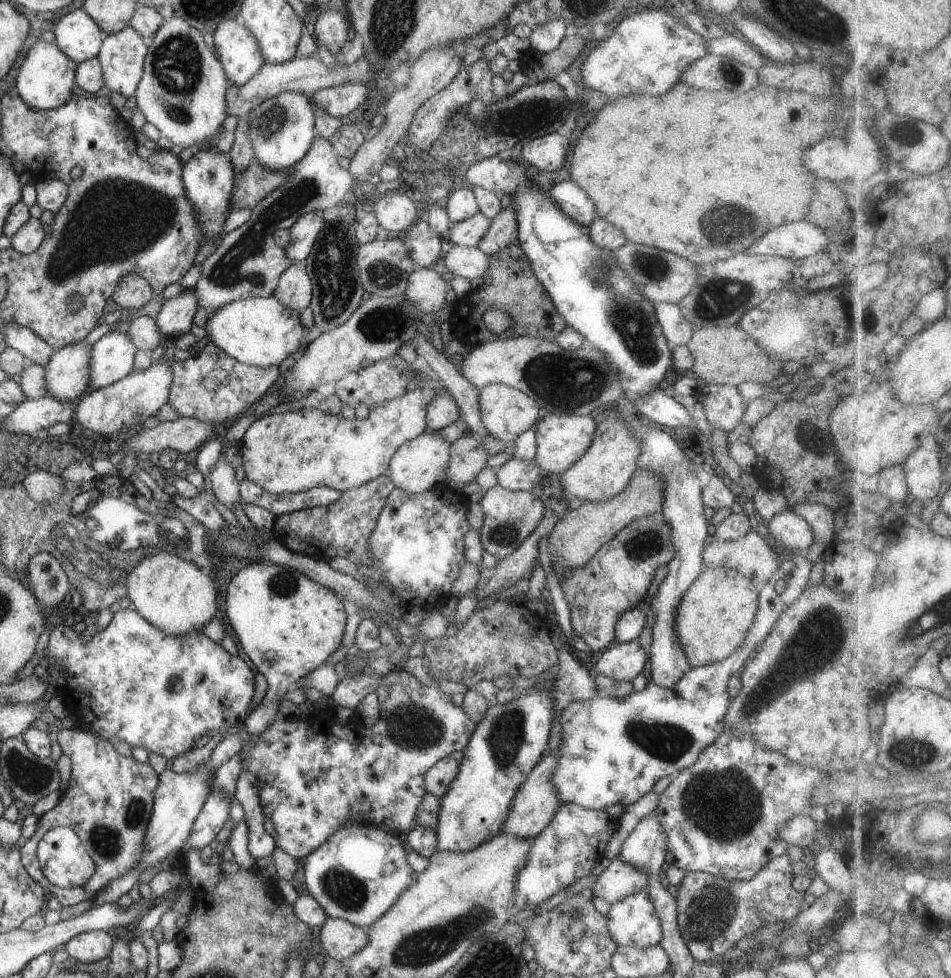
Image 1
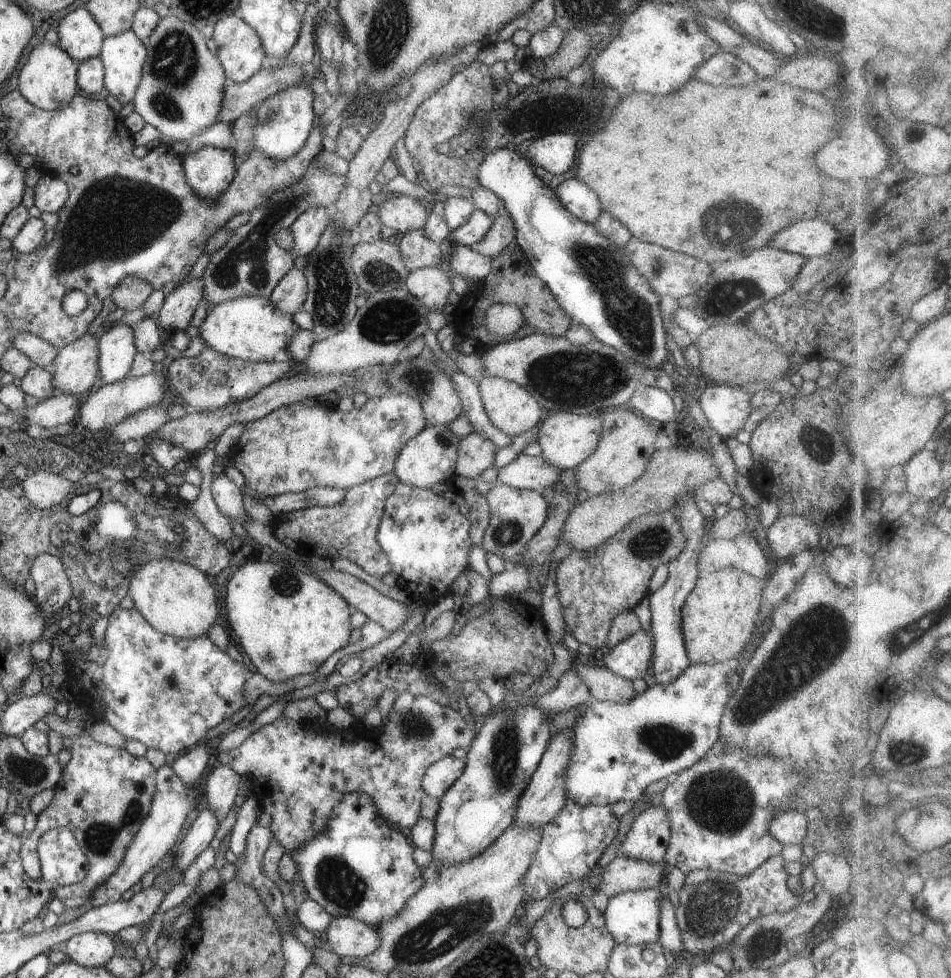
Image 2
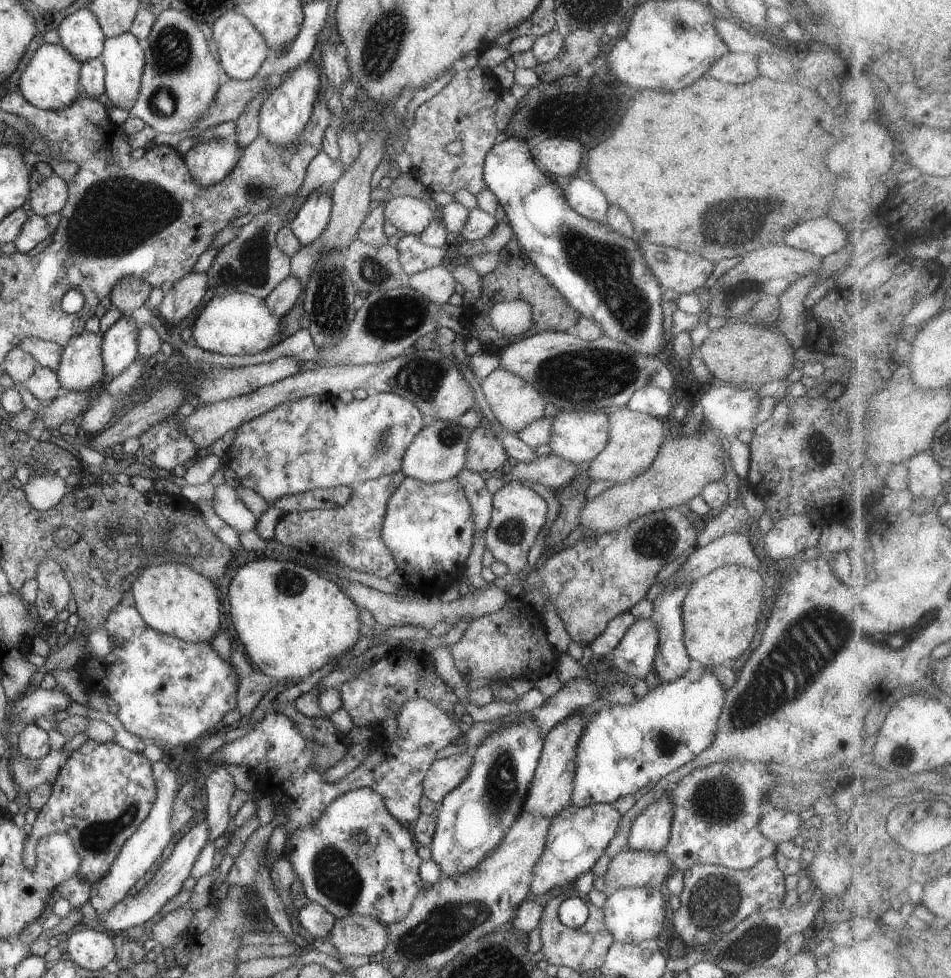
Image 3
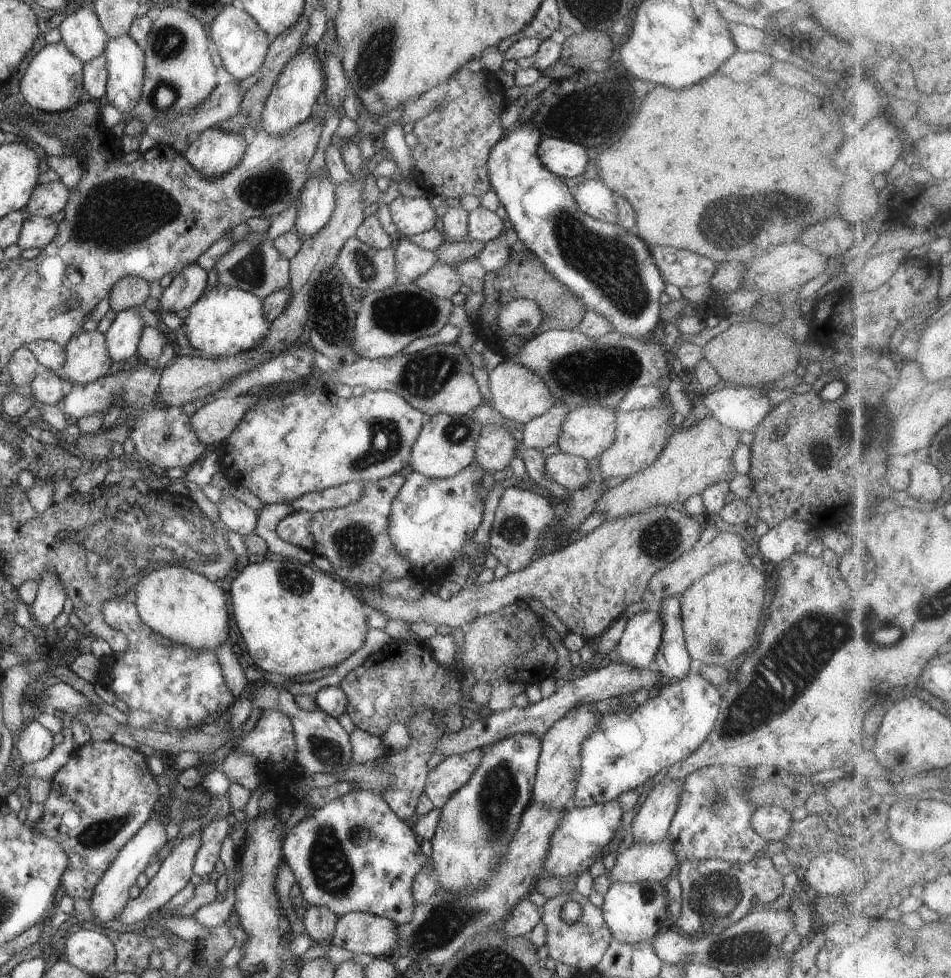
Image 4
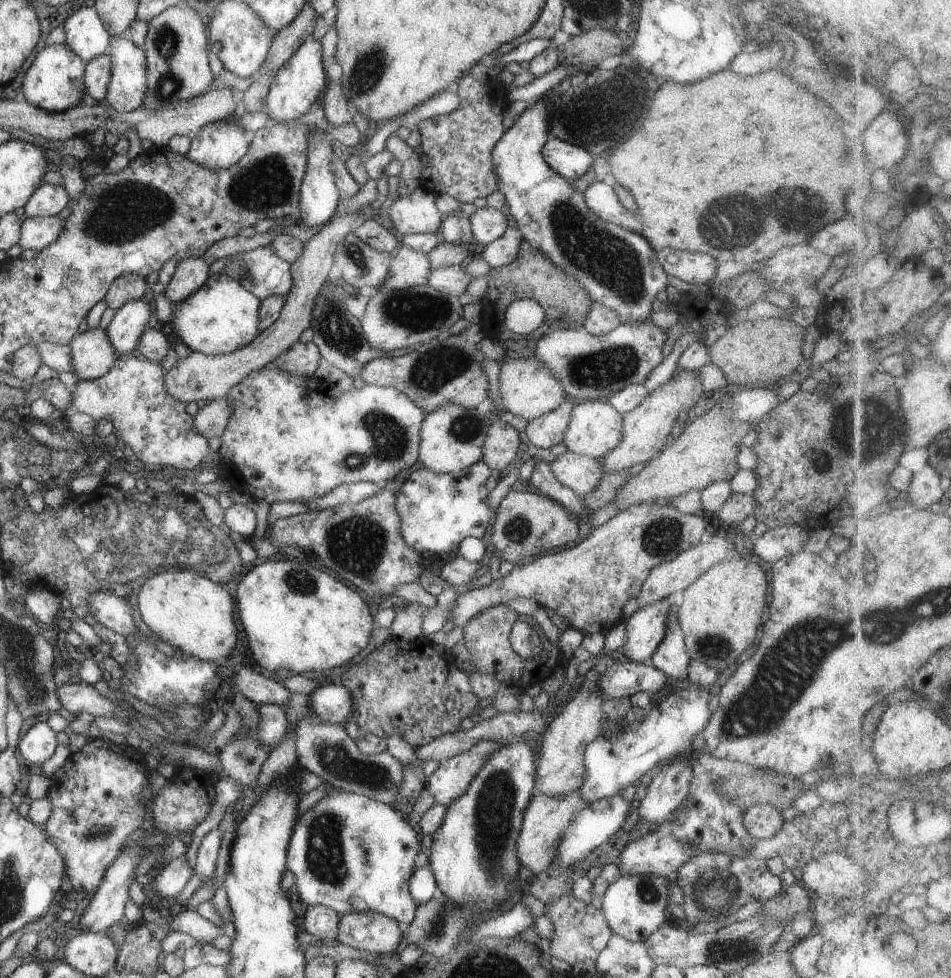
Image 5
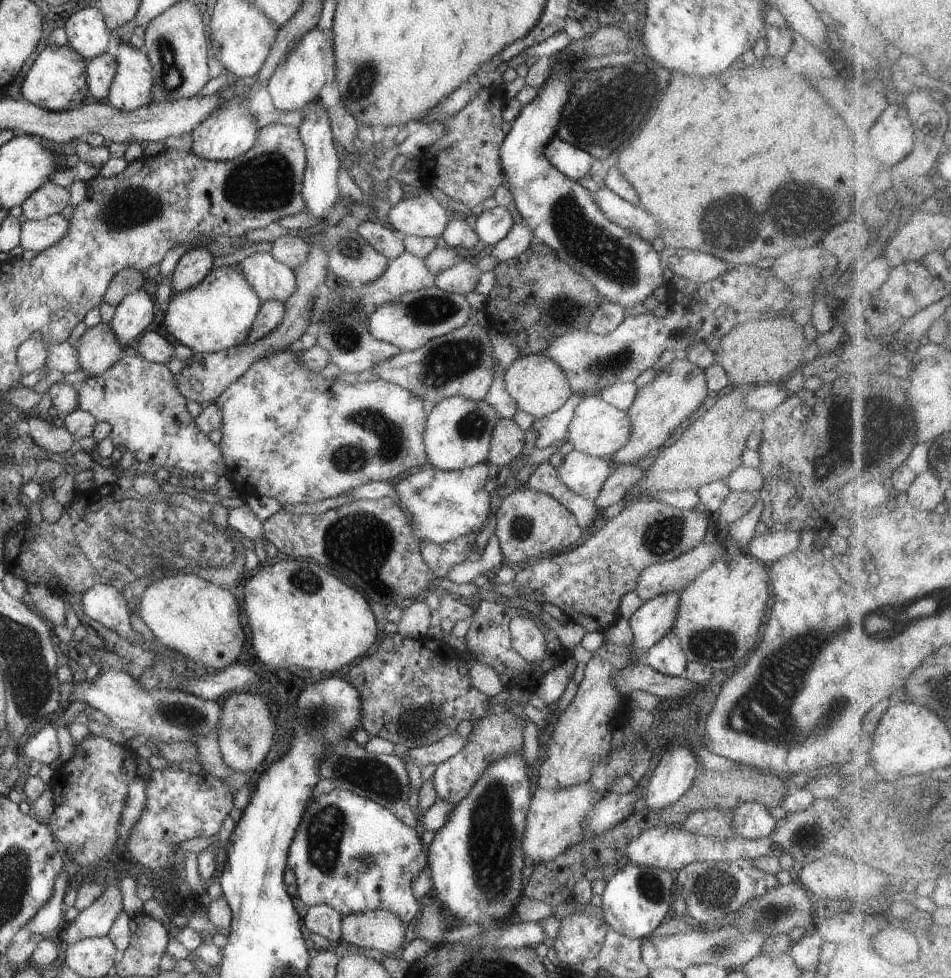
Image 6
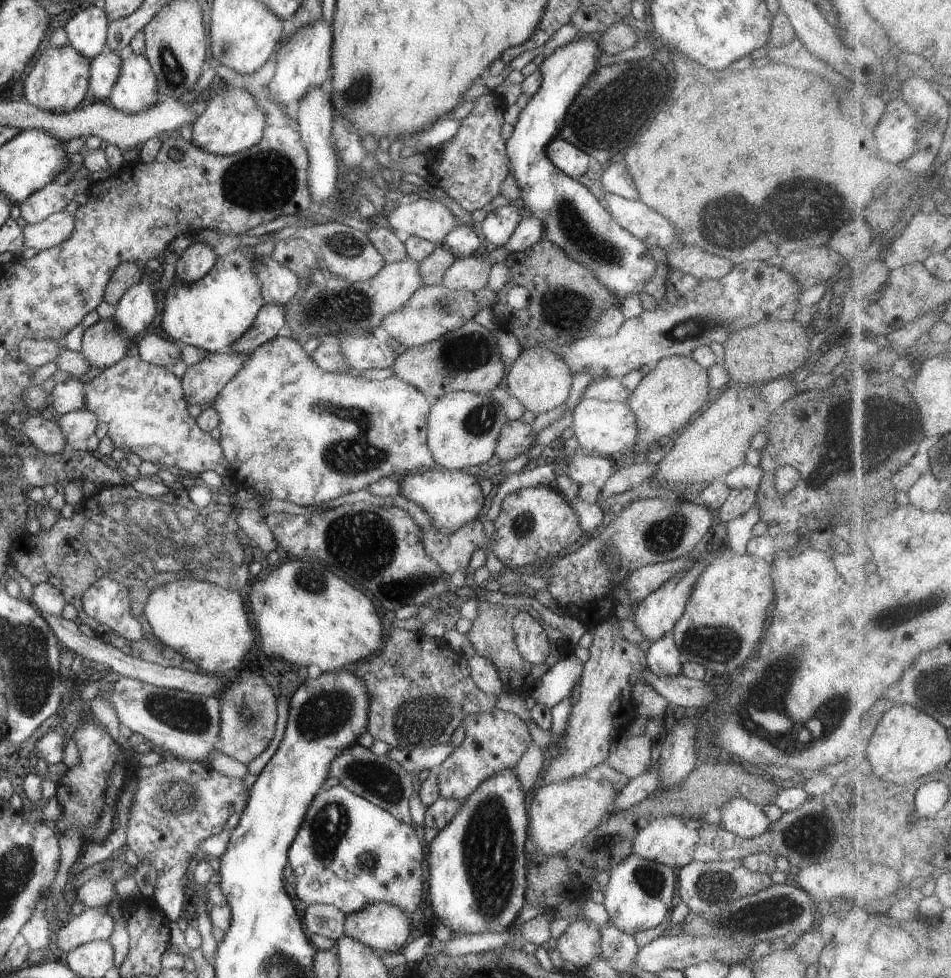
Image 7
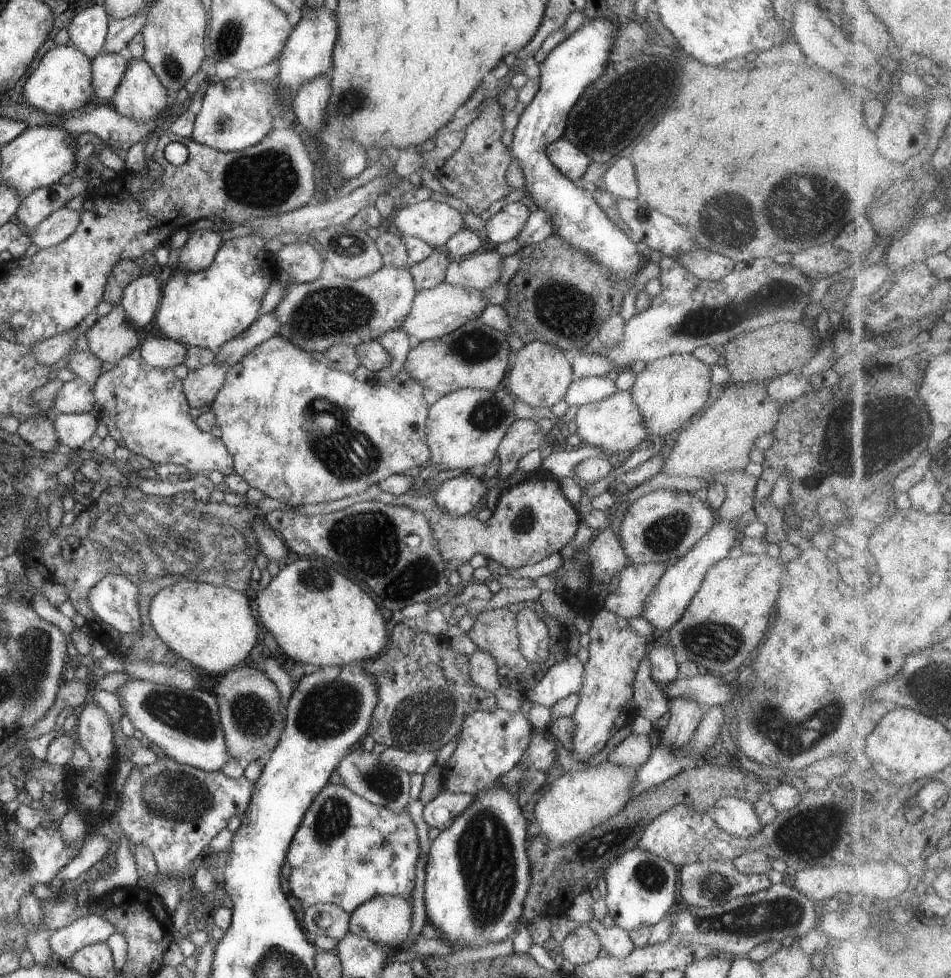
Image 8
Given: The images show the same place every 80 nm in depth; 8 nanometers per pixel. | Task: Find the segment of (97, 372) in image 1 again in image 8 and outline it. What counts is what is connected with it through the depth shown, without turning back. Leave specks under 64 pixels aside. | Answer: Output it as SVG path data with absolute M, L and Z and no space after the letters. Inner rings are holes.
M144 274L134 282L130 282L124 288L122 300L119 303L130 326L134 326L138 331L152 322L161 296L162 284L154 274Z

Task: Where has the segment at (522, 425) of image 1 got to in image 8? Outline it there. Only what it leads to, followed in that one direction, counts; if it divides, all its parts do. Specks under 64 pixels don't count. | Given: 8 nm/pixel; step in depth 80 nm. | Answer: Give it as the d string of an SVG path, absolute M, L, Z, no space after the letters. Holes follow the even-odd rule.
M540 340L526 343L512 355L511 362L512 368L506 376L511 395L534 408L552 408L560 403L574 380L572 366L561 350Z

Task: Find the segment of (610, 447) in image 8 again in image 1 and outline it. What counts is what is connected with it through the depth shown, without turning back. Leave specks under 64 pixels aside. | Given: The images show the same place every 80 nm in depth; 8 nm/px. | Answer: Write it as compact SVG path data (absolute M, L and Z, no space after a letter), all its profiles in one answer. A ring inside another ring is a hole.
M549 413L534 426L537 440L536 462L543 474L561 474L568 470L590 448L597 425L591 415L571 415Z

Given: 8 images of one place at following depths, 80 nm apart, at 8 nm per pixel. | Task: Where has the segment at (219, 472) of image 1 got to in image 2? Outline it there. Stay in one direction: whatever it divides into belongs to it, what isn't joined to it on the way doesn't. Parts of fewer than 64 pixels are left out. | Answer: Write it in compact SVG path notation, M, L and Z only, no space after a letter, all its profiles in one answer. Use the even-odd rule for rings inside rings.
M224 472L213 480L211 493L220 512L229 520L234 520L242 525L247 519L250 520L244 508L242 488L238 488L232 480L226 477Z

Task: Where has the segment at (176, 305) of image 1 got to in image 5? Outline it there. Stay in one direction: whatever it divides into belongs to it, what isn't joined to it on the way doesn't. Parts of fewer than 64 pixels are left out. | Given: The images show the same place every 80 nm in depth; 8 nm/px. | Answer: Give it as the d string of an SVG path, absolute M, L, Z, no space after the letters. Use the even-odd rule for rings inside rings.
M198 255L178 260L175 273L165 289L165 296L174 306L185 301L205 284L210 274L204 257Z

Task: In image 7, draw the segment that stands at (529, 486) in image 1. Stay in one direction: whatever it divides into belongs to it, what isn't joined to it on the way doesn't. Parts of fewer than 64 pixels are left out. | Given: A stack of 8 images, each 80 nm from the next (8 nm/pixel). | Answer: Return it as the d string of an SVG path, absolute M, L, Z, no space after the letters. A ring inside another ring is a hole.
M569 452L564 475L568 476L574 484L578 484L579 500L596 503L602 486L610 479L614 468L611 458Z

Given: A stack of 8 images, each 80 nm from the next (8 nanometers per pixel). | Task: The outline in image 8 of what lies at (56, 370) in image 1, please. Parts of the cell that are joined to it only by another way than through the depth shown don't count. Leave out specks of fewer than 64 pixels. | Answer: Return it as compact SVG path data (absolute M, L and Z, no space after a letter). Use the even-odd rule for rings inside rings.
M118 304L112 312L98 318L92 328L86 328L82 345L102 363L119 362L138 346L136 333Z

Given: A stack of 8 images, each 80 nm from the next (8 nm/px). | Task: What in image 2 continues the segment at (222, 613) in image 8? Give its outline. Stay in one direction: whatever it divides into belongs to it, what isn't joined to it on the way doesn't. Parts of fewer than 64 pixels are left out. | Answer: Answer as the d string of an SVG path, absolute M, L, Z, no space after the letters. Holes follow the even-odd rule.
M174 558L152 560L136 570L130 580L128 594L135 608L158 632L181 639L195 639L207 636L212 625L218 622L216 588L212 578L188 563Z

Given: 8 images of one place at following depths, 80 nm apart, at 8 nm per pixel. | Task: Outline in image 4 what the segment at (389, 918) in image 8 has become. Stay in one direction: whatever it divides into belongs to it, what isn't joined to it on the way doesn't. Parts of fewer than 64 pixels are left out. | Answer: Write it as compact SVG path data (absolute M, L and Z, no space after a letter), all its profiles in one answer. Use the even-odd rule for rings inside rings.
M349 912L337 920L330 943L359 954L392 958L397 946L397 924L389 918Z

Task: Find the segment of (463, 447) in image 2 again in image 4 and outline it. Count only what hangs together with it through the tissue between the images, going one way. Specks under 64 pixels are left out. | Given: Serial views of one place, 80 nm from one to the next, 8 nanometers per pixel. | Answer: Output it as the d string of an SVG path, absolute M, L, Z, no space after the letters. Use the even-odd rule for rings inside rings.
M484 425L476 443L475 460L484 471L499 476L515 457L516 450L517 441L510 430L502 425Z

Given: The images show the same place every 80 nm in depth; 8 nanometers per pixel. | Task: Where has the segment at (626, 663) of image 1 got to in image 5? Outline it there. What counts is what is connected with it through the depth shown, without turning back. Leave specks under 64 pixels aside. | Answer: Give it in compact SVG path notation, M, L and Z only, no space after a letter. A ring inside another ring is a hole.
M662 599L640 607L629 618L624 619L627 639L622 652L630 661L642 662L650 658L665 637L671 606Z

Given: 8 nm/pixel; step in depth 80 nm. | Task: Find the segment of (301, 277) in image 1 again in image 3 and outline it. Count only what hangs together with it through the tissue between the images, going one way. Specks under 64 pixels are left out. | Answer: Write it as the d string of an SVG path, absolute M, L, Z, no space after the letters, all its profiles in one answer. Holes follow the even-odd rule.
M288 275L270 294L265 298L265 305L272 314L279 319L287 315L296 303L304 298L304 285L292 275Z

